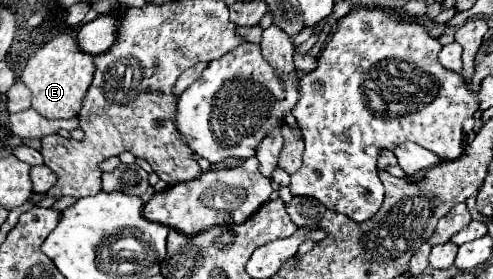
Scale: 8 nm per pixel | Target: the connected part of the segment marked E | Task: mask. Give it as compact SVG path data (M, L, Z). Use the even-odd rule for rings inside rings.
M60 33L28 59L22 71L22 81L32 91L32 107L42 117L70 119L76 117L78 111L82 109L84 95L92 85L92 75L94 57L90 53L84 53L70 33Z

